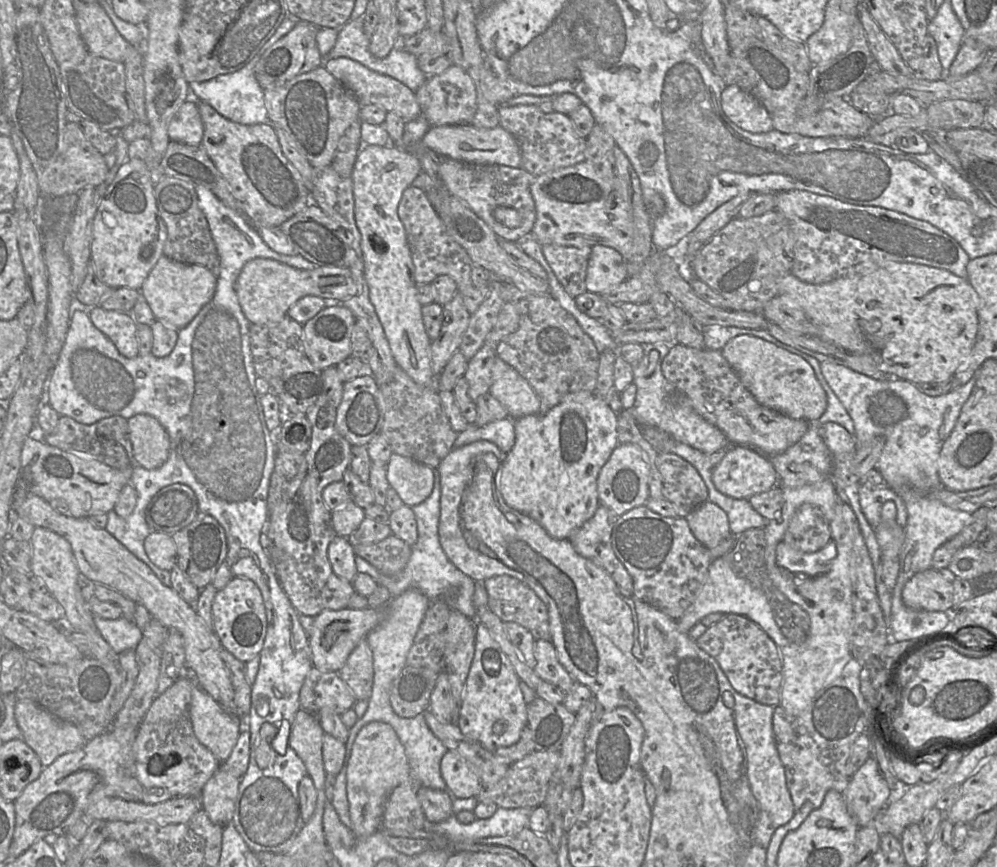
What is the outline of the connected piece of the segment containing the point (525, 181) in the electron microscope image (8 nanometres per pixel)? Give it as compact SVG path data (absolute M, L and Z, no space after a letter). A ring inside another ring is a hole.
M443 157L440 169L440 177L446 184L451 194L467 204L478 217L484 220L484 222L500 239L518 242L525 237L532 236L532 228L536 221L536 206L531 194L531 184L536 176L522 168L514 168L505 165L472 164ZM499 206L511 207L519 211L521 215L520 225L517 227L507 228L500 224L494 217L494 210Z

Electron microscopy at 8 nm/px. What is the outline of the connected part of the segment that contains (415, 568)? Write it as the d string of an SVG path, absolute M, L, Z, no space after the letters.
M435 470L433 491L425 501L412 507L417 522L418 537L415 544L410 546L411 556L402 571L398 574L387 576L379 572L369 562L357 556L355 558L356 569L358 573L367 574L378 585L386 587L392 598L399 596L408 589L418 589L430 600L446 600L453 609L468 618L475 619L476 609L473 604L475 581L453 565L440 544L438 533L440 496L440 479L438 472Z

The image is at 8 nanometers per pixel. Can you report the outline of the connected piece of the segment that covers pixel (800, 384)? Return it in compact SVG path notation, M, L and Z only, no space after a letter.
M749 335L732 338L720 351L759 404L792 419L807 421L817 421L825 412L827 394L812 366L800 356Z

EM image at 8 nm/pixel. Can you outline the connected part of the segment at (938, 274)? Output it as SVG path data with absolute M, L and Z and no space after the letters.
M893 263L886 265L870 274L839 278L821 284L810 284L801 281L792 273L788 272L781 276L778 292L782 297L788 297L797 305L806 316L816 325L830 327L824 330L825 337L841 345L844 350L871 358L879 370L890 377L906 380L916 385L927 383L940 383L950 380L957 372L959 366L971 354L978 332L978 296L967 280L939 268L915 263Z

